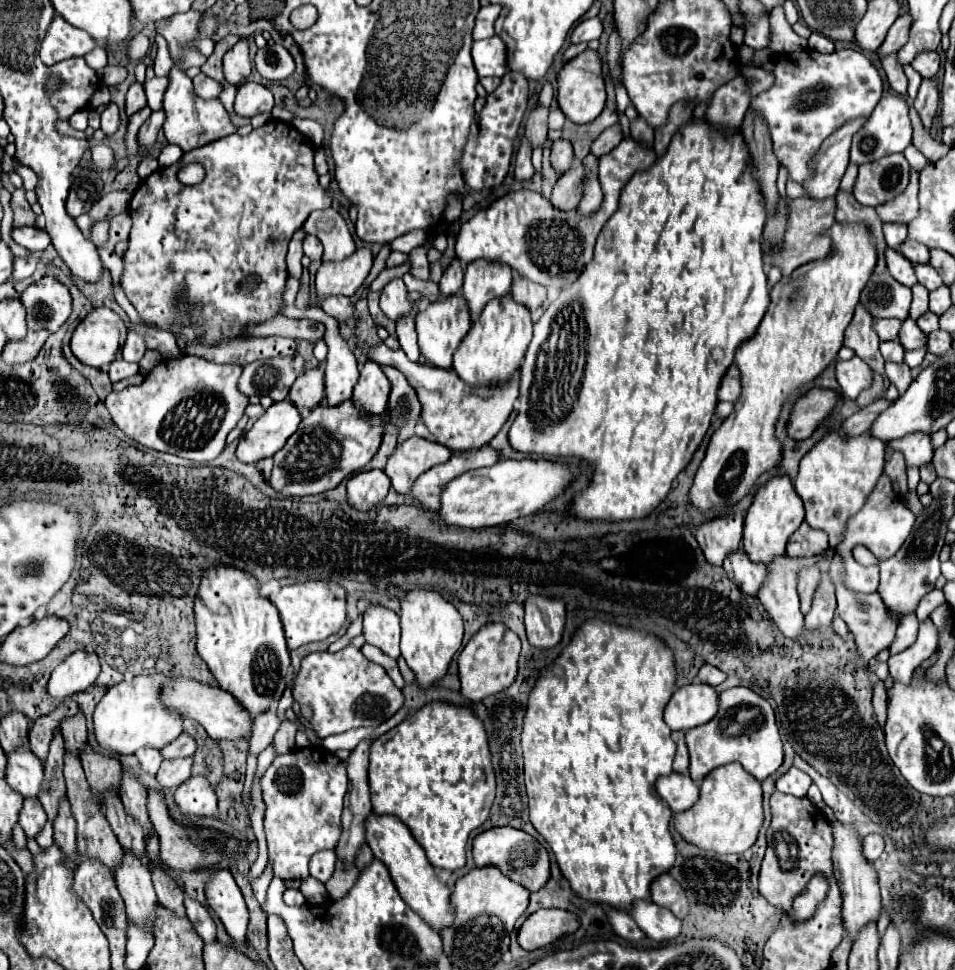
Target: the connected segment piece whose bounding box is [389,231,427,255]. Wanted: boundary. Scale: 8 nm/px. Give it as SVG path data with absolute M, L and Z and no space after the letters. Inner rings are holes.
M411 231L411 233L407 233L407 235L399 237L397 241L391 241L391 243L389 243L389 247L391 247L393 251L401 251L401 253L409 255L415 247L423 245L425 241L427 241L425 231Z

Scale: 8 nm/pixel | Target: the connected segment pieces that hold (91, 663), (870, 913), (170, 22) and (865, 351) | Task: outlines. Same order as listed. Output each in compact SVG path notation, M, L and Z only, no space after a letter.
M77 651L69 655L53 673L47 685L47 693L55 701L73 697L95 683L101 673L99 659L93 651Z
M839 821L831 823L833 835L835 835L835 847L833 847L833 875L839 883L841 897L843 897L843 927L845 927L845 937L849 943L853 943L863 927L867 923L877 923L879 913L881 913L881 895L879 895L879 885L877 885L877 875L873 869L873 863L865 861L863 851L861 851L861 839L851 827L841 825Z
M189 9L181 15L173 15L167 19L165 25L159 27L159 33L167 39L169 43L169 51L173 55L173 59L181 59L183 61L183 67L189 69L193 65L201 67L207 57L203 57L201 53L197 51L187 51L187 43L191 39L195 39L197 35L197 25L199 25L199 19L201 19L201 13L195 11L195 9Z
M857 305L851 325L845 329L845 347L851 347L873 371L885 375L885 359L879 353L879 335L873 329L875 317L863 305Z

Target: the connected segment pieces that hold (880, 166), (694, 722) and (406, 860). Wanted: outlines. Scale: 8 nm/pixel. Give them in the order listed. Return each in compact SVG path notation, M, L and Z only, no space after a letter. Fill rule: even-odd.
M903 153L887 155L875 163L859 167L859 177L853 189L861 205L879 207L899 197L909 183L909 163Z
M689 683L673 693L671 701L665 707L665 723L673 731L677 731L677 729L687 731L687 729L709 723L709 719L713 719L715 713L717 713L717 691L707 683Z
M371 813L367 817L367 845L371 847L375 859L383 861L391 873L391 879L405 899L405 903L419 913L419 917L437 933L451 927L455 921L455 907L451 907L451 891L439 881L433 865L427 861L423 847L411 837L411 831L397 817L379 817Z

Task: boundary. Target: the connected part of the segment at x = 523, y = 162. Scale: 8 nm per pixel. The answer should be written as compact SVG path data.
M527 139L521 141L521 147L517 151L517 161L515 161L515 179L517 181L529 181L533 177L535 169L531 165L531 145Z

